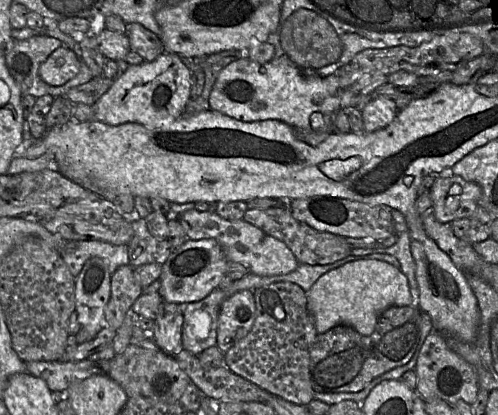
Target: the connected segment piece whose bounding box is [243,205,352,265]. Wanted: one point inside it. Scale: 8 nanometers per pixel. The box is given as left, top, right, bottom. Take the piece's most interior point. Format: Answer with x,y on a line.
310,246

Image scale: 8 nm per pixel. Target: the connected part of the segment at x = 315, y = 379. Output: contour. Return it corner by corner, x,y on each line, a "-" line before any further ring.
392,306
378,319
375,330
368,336
361,335
348,325
337,325
327,332
317,334
309,348
309,381
316,393
354,393
363,390
373,379
405,365
412,357
420,336
421,309
413,306

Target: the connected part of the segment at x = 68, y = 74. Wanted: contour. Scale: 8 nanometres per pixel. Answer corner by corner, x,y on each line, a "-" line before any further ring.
61,46
40,65
39,73
44,82
61,86
80,72
82,60
70,48

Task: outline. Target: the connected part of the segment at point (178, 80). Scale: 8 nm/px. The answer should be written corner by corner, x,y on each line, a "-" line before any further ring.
162,53
151,62
144,61
120,73
112,86
93,105
74,104
73,120
96,120
116,126
138,123
148,129
169,126
181,117
191,99
191,70
176,53

